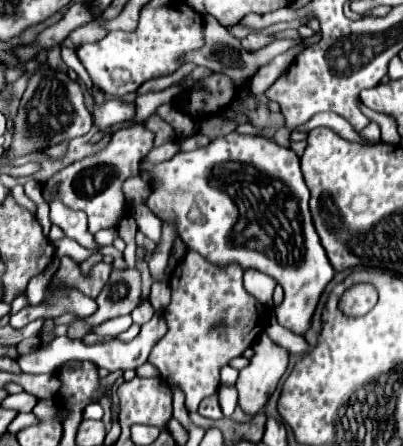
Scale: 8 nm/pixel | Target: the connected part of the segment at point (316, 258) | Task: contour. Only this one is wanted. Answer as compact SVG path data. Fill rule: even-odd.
M229 133L215 137L207 147L181 151L163 163L143 161L141 171L149 173L153 185L147 207L163 223L169 223L177 229L177 237L187 245L187 249L197 251L217 267L237 263L243 269L257 269L273 277L284 291L282 303L274 307L279 325L303 336L317 301L325 285L333 279L335 271L319 243L319 235L311 221L309 189L303 181L299 157L291 149L281 147L271 139Z

